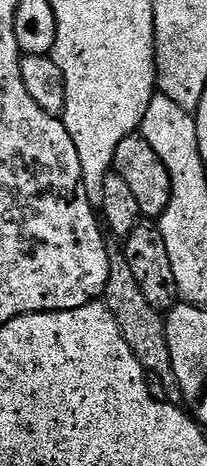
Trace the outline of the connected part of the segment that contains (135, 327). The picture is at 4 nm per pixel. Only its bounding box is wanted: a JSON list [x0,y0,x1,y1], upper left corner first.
[103,248,183,404]

